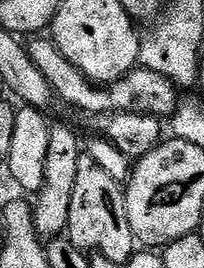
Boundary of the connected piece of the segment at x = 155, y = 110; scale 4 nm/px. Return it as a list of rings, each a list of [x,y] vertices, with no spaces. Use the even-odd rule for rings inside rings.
[[[33,39],[28,42],[29,57],[43,71],[43,79],[53,88],[56,100],[66,101],[85,113],[96,115],[99,113],[148,113],[150,117],[169,119],[178,106],[179,89],[173,82],[168,81],[150,69],[140,67],[113,81],[110,85],[100,86],[84,77],[71,62],[57,50],[57,46],[49,39]]]

